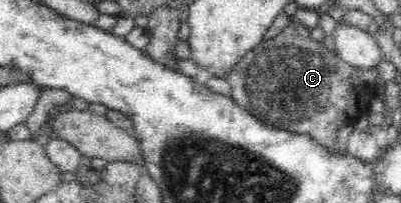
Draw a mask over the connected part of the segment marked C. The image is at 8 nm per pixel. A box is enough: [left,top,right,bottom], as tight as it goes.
[225,17,379,150]

